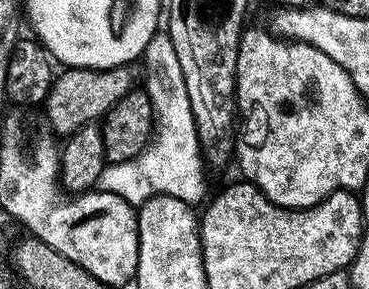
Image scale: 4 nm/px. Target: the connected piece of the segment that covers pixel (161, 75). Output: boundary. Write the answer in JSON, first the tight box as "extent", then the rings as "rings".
{"extent":[97,33,208,207],"rings":[[[155,33],[140,61],[146,64],[144,92],[152,103],[154,132],[140,156],[106,164],[104,171],[100,171],[97,188],[104,193],[120,195],[120,199],[135,207],[156,195],[172,195],[181,201],[197,203],[206,193],[208,169],[192,115],[192,103],[188,103],[188,87],[184,87],[184,71],[180,71],[180,59],[169,33]]]}

